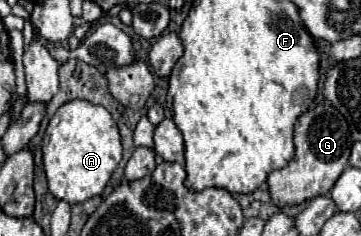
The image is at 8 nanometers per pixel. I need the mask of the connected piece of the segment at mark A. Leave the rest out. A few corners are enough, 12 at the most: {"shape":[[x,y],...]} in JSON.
{"shape":[[63,104],[43,136],[49,192],[101,194],[119,162],[103,106]]}

